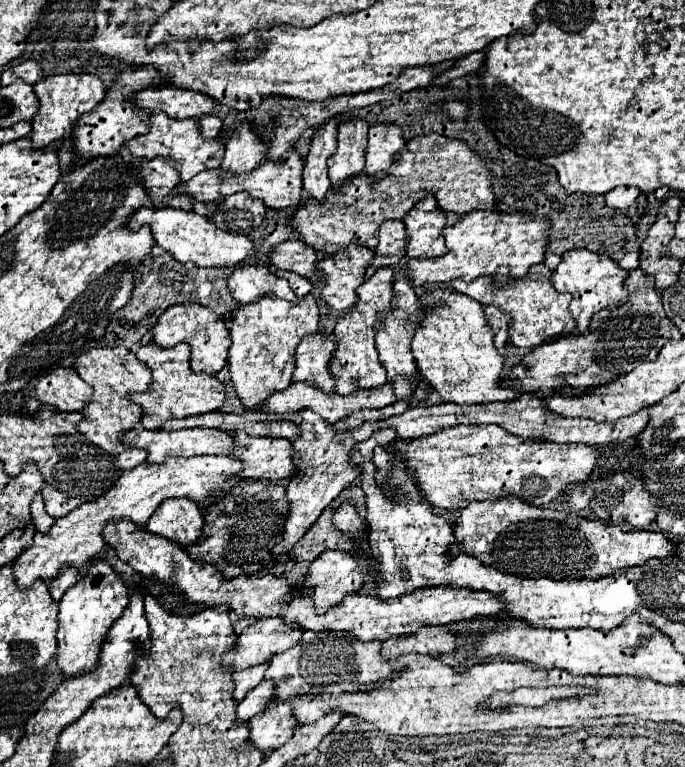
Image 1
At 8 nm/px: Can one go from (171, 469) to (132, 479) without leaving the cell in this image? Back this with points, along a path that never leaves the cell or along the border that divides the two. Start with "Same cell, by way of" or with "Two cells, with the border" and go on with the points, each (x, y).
Same cell, by way of (164, 478), (141, 489)

